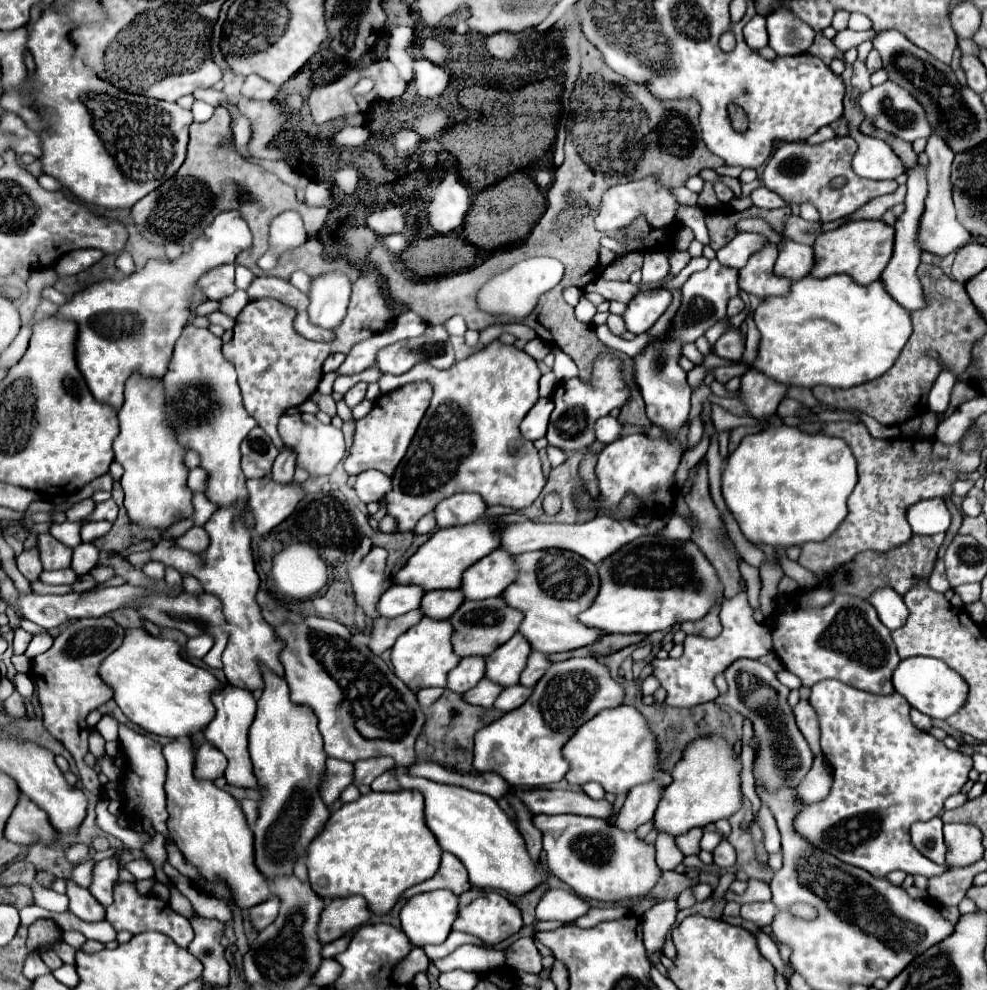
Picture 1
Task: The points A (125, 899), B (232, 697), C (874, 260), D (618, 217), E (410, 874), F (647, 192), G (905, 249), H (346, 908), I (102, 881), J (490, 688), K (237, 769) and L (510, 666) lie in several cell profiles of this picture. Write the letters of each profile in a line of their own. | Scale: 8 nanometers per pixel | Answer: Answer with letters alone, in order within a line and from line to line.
A
B K
C
D F
E
G
H
I
J
L

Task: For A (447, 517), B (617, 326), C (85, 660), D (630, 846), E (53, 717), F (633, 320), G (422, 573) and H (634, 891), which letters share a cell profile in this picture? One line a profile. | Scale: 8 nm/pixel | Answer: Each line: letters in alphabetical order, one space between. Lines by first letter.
A
B
C E
D H
F
G

